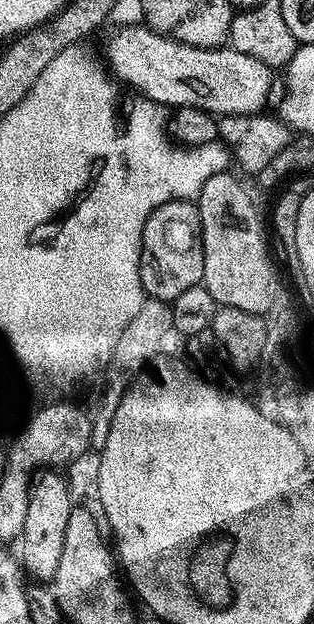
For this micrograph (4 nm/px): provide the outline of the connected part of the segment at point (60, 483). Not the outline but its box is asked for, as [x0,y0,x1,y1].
[19,472,73,583]

